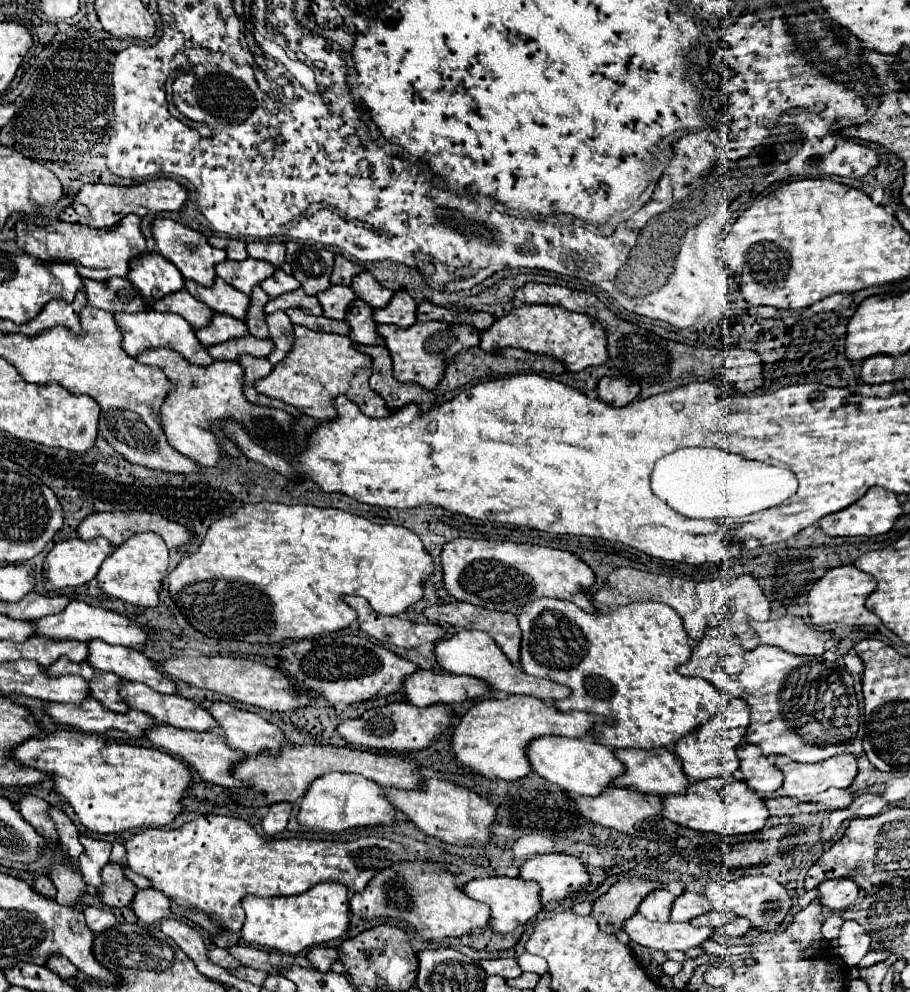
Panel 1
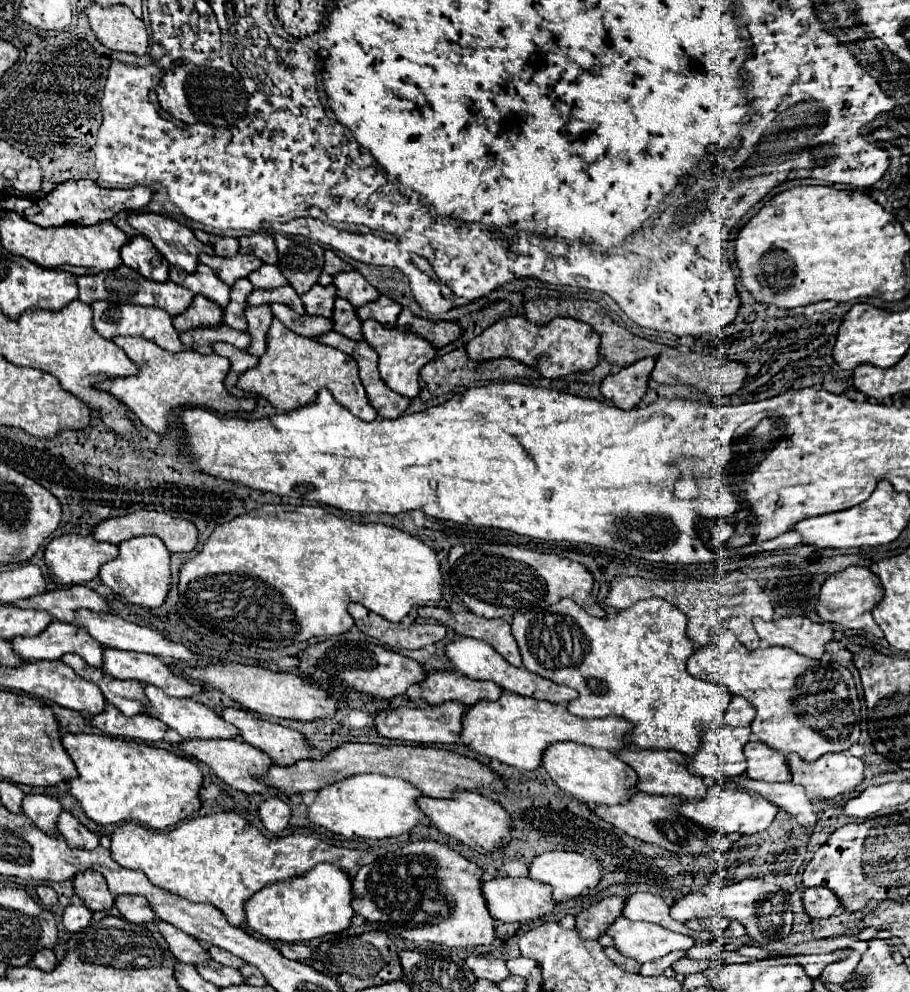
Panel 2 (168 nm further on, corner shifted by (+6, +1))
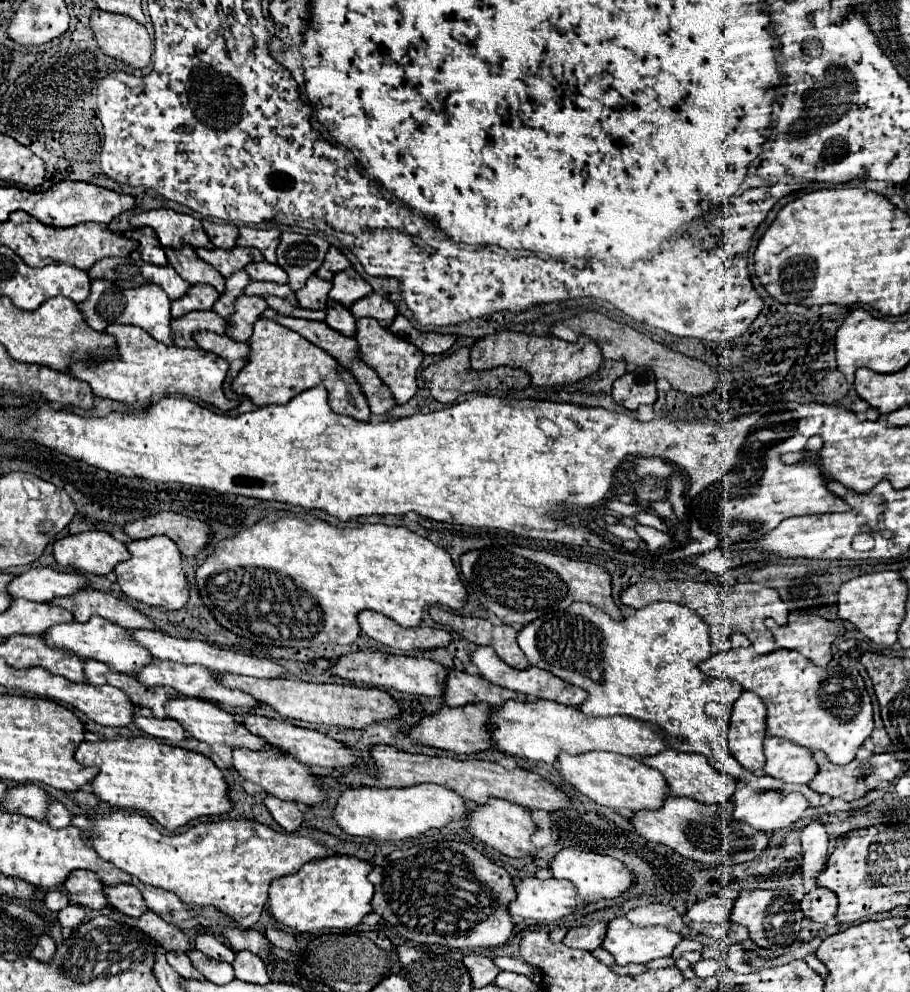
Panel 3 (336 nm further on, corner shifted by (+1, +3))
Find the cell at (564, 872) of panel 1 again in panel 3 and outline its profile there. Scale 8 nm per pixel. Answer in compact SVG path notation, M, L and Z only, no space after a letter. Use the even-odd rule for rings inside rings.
M564 848L562 852L558 852L558 856L550 864L550 870L552 870L554 878L570 880L578 888L578 898L584 900L584 902L598 902L598 900L618 898L634 882L632 872L620 860L610 858L610 856L602 856L602 854L596 854L596 852L576 850L576 848Z

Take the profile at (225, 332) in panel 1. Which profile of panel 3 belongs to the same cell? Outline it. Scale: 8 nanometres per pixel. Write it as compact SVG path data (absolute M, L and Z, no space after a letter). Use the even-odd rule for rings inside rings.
M194 284L188 288L188 292L182 298L172 302L170 314L172 314L172 318L180 318L192 310L210 310L214 306L214 302L218 300L218 296L220 294L212 286Z

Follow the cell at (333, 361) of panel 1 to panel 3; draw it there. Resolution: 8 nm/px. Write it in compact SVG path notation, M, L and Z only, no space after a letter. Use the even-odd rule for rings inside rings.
M258 318L254 322L254 332L248 340L248 346L250 346L248 362L232 382L232 390L236 394L248 396L256 406L286 404L292 396L322 382L328 392L328 404L336 414L350 416L360 422L370 420L368 402L364 400L360 386L356 386L356 380L352 380L352 374L344 372L344 368L340 368L336 360L332 360L312 342L304 340L300 334L288 328L280 328L280 324L272 320Z

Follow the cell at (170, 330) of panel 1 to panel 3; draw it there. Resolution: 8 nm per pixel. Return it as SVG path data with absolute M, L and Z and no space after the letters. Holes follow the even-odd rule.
M92 280L90 296L84 300L84 304L78 304L78 310L82 312L86 324L94 330L104 330L110 324L132 324L148 334L152 334L162 344L172 344L170 338L170 298L158 284L144 284L140 288L128 288L120 290L114 288L108 280Z

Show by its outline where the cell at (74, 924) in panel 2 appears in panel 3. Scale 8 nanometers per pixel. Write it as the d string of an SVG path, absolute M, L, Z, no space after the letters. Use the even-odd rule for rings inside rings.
M70 904L68 908L58 912L58 922L64 928L76 928L82 924L82 920L84 920L84 908L78 904Z

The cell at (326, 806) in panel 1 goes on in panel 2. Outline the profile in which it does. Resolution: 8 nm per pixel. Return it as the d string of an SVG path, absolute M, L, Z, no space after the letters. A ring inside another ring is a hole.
M357 774L317 790L315 802L307 808L307 818L345 838L391 838L409 832L423 820L417 806L419 790L399 778L381 774Z

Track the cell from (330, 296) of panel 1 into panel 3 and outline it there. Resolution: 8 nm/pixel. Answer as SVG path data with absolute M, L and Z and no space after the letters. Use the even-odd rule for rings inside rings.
M310 276L308 282L304 284L304 288L296 290L296 298L300 308L308 308L308 310L324 310L326 308L326 300L328 300L328 292L330 292L332 284L328 280L322 280L318 276Z

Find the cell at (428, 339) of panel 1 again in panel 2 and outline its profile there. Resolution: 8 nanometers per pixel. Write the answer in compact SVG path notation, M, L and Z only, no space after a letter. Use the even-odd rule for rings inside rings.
M365 320L363 322L363 336L365 336L365 342L369 346L373 346L379 354L379 372L381 372L381 378L383 382L403 394L403 396L409 396L409 398L415 398L419 392L421 392L421 378L419 378L419 370L435 358L437 354L437 348L429 342L429 340L423 340L423 336L415 334L415 332L403 332L399 328L385 328L383 324L375 322L375 320Z

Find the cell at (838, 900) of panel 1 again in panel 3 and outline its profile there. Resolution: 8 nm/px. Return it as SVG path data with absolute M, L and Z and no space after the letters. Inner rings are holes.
M826 888L810 890L800 902L804 916L814 920L814 922L830 922L836 914L836 906L838 906L836 894L832 890L826 890Z

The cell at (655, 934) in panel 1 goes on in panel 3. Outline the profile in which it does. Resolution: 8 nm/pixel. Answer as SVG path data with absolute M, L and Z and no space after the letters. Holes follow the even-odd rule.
M614 918L608 922L602 948L614 956L618 966L626 966L630 962L644 964L654 958L670 956L680 940L680 934L668 932L666 928L636 928L626 918Z

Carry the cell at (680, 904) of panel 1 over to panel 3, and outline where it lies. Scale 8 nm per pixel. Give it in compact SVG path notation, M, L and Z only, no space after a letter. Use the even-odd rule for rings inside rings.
M710 896L706 900L698 900L686 912L686 916L692 922L714 922L714 924L724 926L724 924L730 922L732 906L734 906L734 900L728 900L728 898L722 898L722 896Z

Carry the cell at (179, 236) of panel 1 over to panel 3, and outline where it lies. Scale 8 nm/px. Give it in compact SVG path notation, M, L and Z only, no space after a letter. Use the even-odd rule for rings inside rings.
M168 208L140 212L130 218L130 224L134 228L144 228L144 226L154 228L162 246L180 248L182 244L190 244L194 248L198 246L214 248L198 218L192 218L188 214L178 214Z

